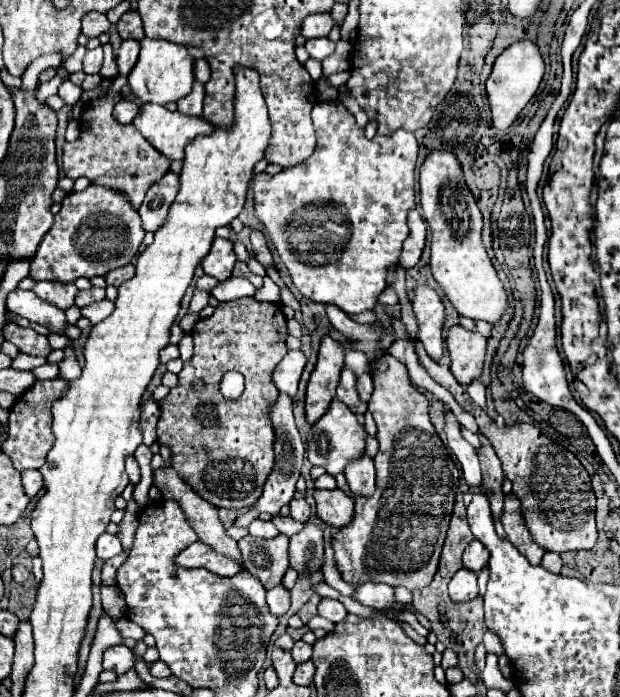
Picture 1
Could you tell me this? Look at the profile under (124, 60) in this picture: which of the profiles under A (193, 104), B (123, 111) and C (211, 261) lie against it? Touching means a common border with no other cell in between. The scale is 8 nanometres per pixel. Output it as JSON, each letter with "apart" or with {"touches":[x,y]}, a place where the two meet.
{"A":"apart","B":"apart","C":"apart"}

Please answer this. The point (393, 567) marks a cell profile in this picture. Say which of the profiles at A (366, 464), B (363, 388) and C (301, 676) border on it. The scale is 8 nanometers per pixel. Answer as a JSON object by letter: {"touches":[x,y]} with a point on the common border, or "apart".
{"A":{"touches":[374,484]},"B":{"touches":[372,385]},"C":"apart"}

